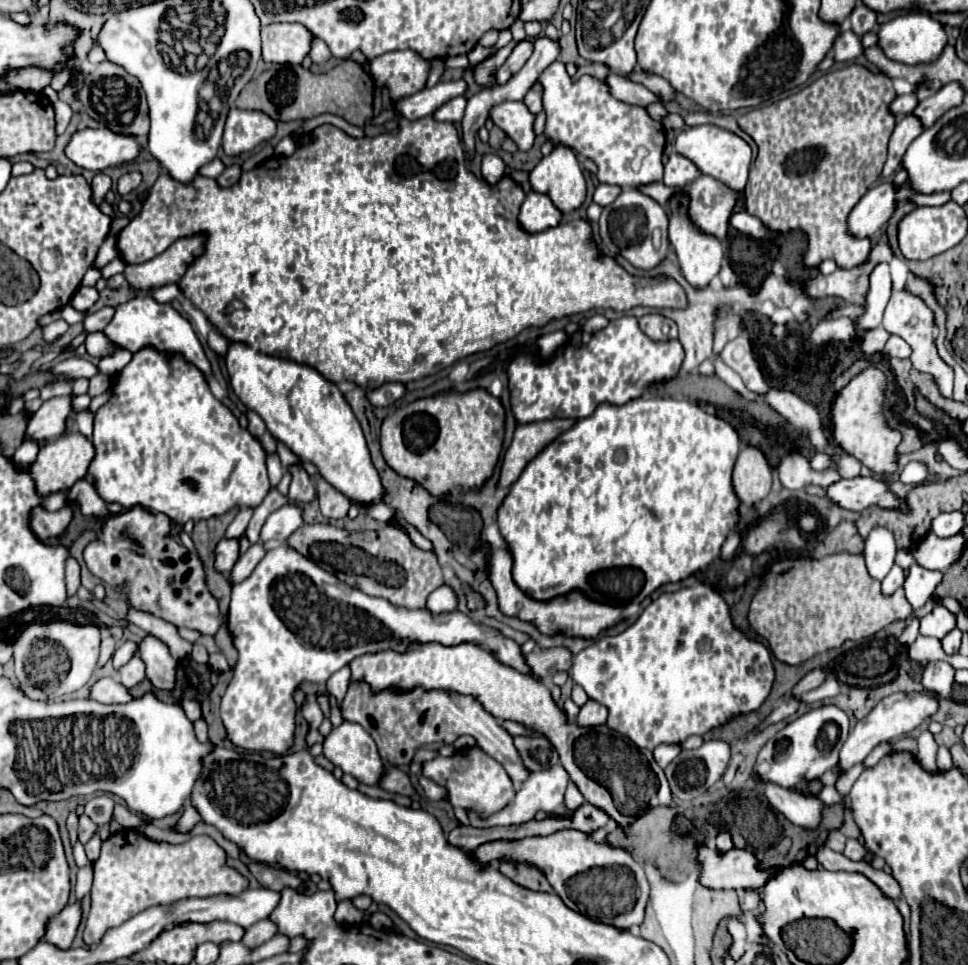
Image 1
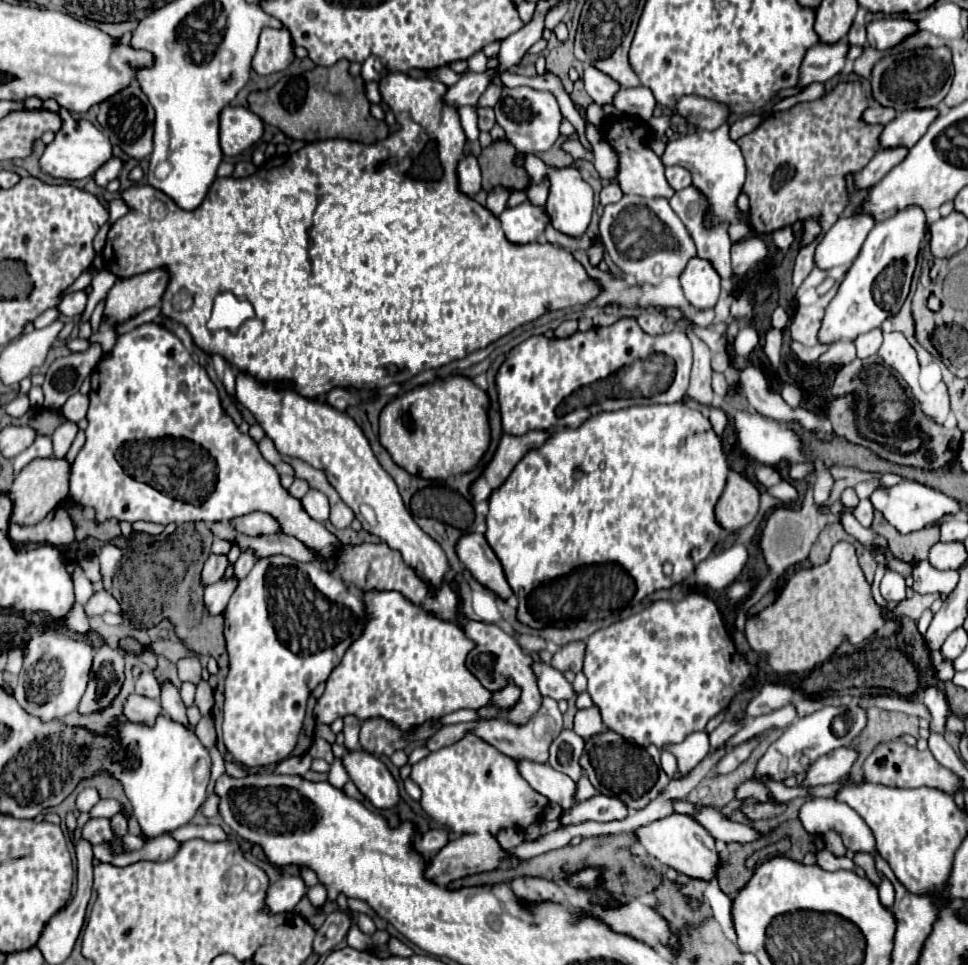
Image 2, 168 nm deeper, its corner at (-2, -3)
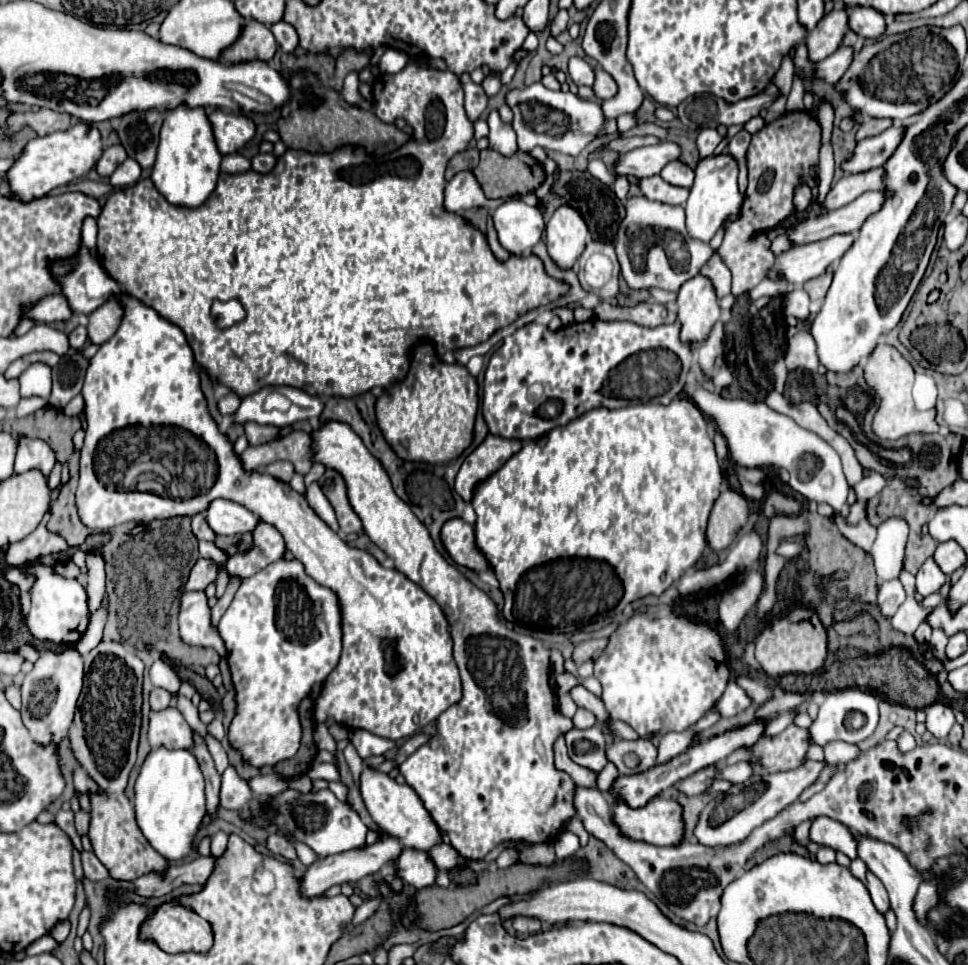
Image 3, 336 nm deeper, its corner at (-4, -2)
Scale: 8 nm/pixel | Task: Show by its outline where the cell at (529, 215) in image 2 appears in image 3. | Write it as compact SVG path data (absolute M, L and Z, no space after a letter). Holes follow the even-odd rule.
M506 200L492 212L492 222L498 232L498 242L510 252L510 254L524 254L530 252L532 246L540 240L544 232L544 220L536 206L528 206L522 200Z

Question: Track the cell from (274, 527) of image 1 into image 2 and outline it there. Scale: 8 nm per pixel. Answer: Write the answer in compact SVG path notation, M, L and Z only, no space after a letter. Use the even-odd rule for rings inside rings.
M250 513L250 515L234 519L232 523L236 525L236 529L240 533L250 535L250 537L280 533L280 523L276 523L276 519L268 513Z

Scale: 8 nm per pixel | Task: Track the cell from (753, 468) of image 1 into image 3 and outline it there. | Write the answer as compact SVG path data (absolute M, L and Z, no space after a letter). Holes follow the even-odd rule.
M726 488L710 512L710 520L706 528L708 548L712 552L726 550L734 542L738 530L746 524L748 514L750 510L748 510L746 498Z

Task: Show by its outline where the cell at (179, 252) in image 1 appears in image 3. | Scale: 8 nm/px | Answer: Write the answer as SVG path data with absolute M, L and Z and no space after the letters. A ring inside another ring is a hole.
M116 298L108 300L104 306L94 310L88 316L88 340L92 344L104 344L114 336L122 320L122 306L118 304Z

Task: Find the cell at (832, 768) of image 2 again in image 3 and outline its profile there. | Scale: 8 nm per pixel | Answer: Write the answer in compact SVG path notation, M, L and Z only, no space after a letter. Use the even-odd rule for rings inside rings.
M808 760L798 770L766 774L766 776L750 776L744 784L732 786L728 792L714 796L698 816L694 836L698 844L716 848L716 846L730 846L742 842L756 826L762 826L778 812L782 812L788 804L792 804L820 774L824 762Z

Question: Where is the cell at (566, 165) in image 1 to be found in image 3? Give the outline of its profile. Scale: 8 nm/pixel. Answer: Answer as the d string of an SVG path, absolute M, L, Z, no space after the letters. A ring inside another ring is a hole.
M560 206L546 224L548 254L560 270L574 268L588 238L588 226L582 216L570 208Z

